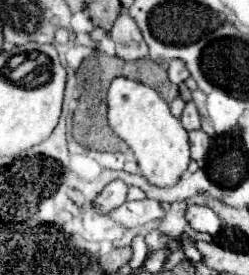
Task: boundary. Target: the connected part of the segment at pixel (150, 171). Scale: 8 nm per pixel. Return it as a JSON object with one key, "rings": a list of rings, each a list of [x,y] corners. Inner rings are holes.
{"rings":[[[125,76],[115,78],[107,92],[107,120],[111,130],[133,150],[141,174],[151,184],[173,186],[179,182],[191,160],[189,134],[181,120],[171,114],[169,104],[151,86]]]}

